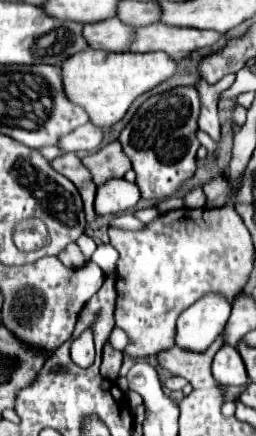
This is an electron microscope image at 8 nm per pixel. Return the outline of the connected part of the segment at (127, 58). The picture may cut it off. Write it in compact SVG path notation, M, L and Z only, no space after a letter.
M88 48L88 52L80 52L80 56L72 56L68 64L62 64L64 90L68 92L68 98L74 104L84 106L90 116L90 122L102 128L110 128L112 124L120 122L138 96L150 92L152 88L170 80L176 74L178 74L176 60L164 52L116 54Z

